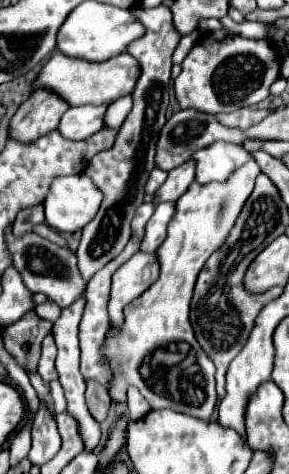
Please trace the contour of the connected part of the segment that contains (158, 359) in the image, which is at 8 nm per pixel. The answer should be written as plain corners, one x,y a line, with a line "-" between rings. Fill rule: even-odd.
252,159
236,169
224,183
192,183
176,201
176,211
168,223
168,237
156,251
156,259
160,263
158,279
148,291
124,307
124,325
110,327
110,333
100,347
100,355
112,371
108,393
114,403
126,403
126,389
138,387
138,391
146,391
146,401
154,409
170,407
172,411
198,419
212,417
216,405
214,365
194,337
188,319
190,299
200,269
212,251
220,249
220,245
228,239
228,233
232,231
244,201
250,197
258,175
260,167

